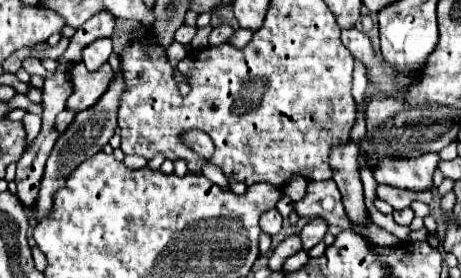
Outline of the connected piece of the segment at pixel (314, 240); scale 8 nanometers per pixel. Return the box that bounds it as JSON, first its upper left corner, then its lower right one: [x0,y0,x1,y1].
[299,219,327,251]

